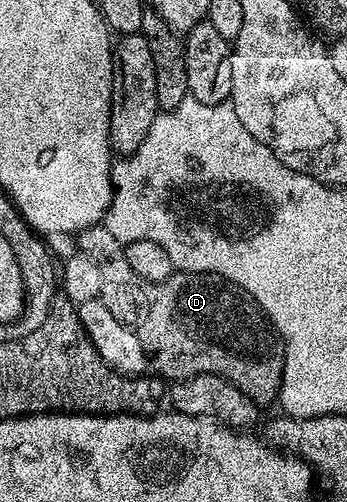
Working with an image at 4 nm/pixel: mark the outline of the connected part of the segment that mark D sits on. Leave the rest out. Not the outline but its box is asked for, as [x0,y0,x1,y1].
[77,223,285,407]

